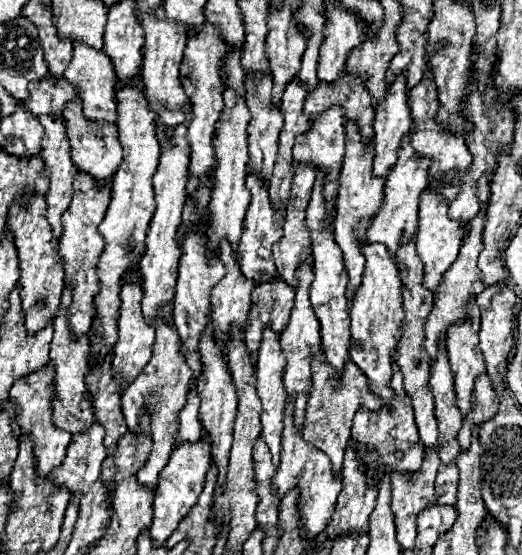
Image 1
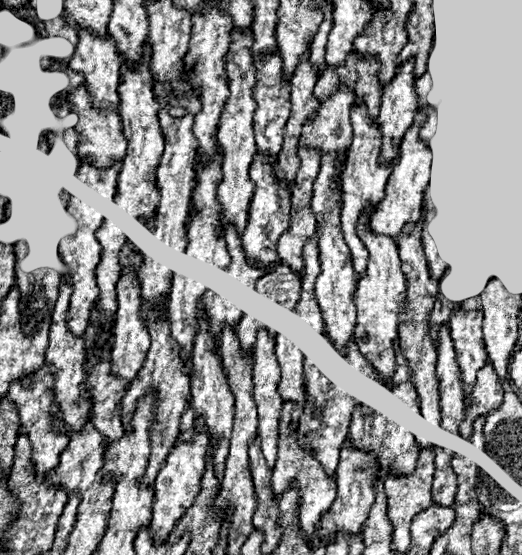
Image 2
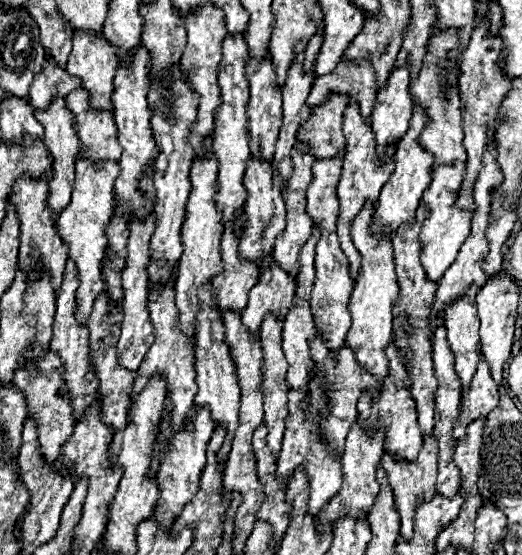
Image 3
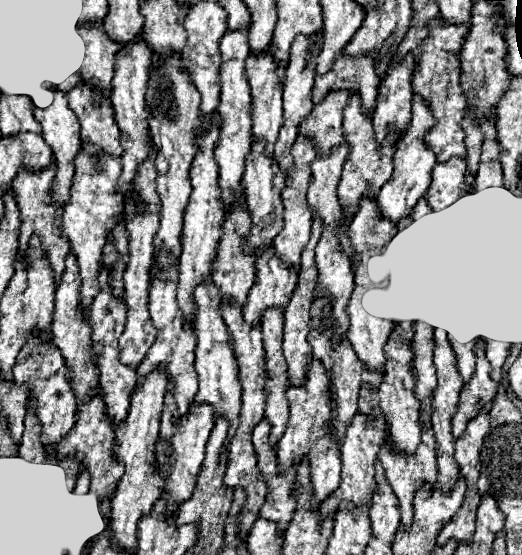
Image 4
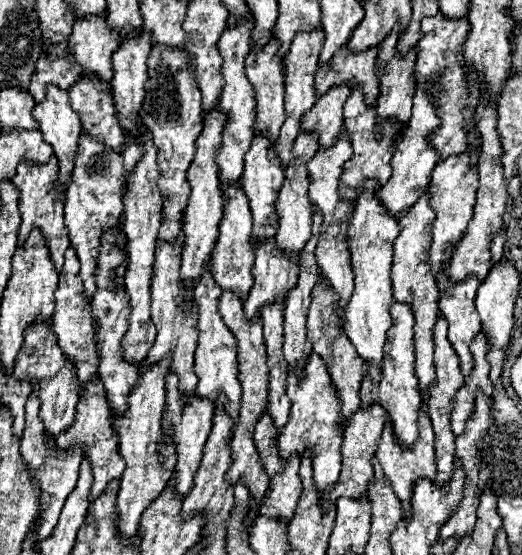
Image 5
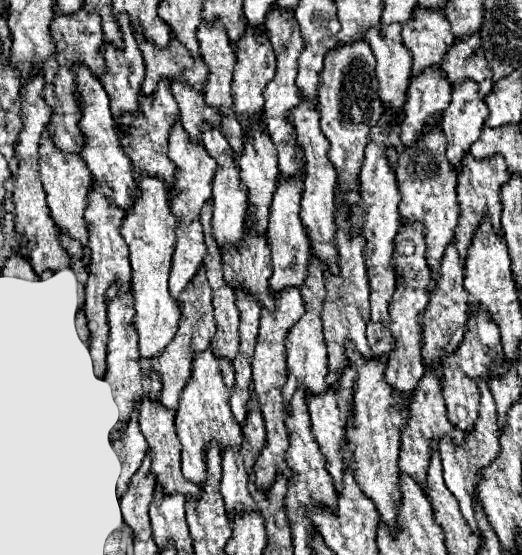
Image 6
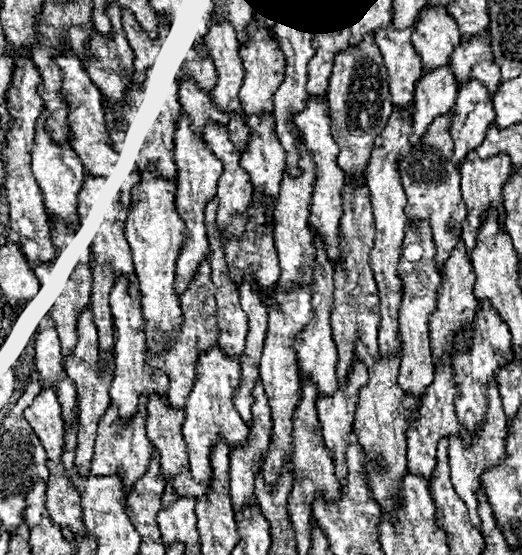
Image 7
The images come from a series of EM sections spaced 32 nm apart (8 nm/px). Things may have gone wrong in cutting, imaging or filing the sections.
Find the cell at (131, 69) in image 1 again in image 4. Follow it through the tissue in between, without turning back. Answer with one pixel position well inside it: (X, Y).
(123, 21)

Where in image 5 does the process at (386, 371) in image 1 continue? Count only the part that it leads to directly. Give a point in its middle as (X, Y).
(371, 231)

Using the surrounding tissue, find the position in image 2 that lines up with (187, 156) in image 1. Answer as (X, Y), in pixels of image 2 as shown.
(192, 148)

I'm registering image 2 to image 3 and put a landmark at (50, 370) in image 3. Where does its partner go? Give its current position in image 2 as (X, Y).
(45, 377)

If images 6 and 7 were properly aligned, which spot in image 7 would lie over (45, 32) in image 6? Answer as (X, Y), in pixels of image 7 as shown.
(36, 27)

